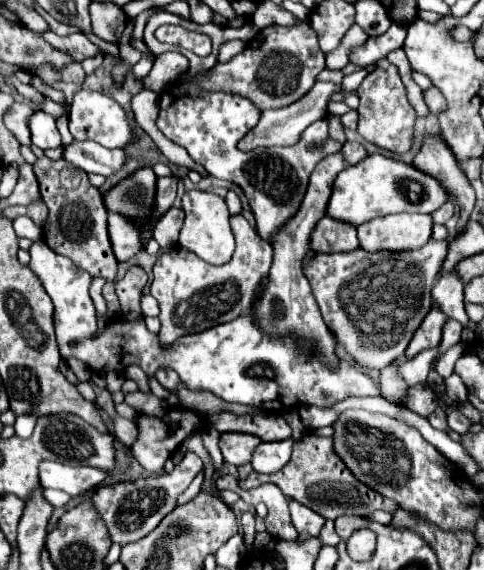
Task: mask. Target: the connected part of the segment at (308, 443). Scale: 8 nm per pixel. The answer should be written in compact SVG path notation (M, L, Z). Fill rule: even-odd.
M307 434L299 442L293 444L291 458L281 470L277 470L275 474L251 472L245 480L239 482L239 486L243 490L251 490L251 488L257 488L267 482L277 484L287 498L293 498L293 500L305 504L307 508L315 510L323 518L331 518L331 520L335 520L337 516L343 516L343 514L369 516L375 510L385 510L389 514L395 514L395 510L397 510L397 504L393 500L379 496L379 492L371 492L371 488L367 488L365 484L359 484L359 480L355 480L355 476L351 476L351 472L347 472L347 468L343 468L343 462L333 452L331 438L319 438L313 434Z

